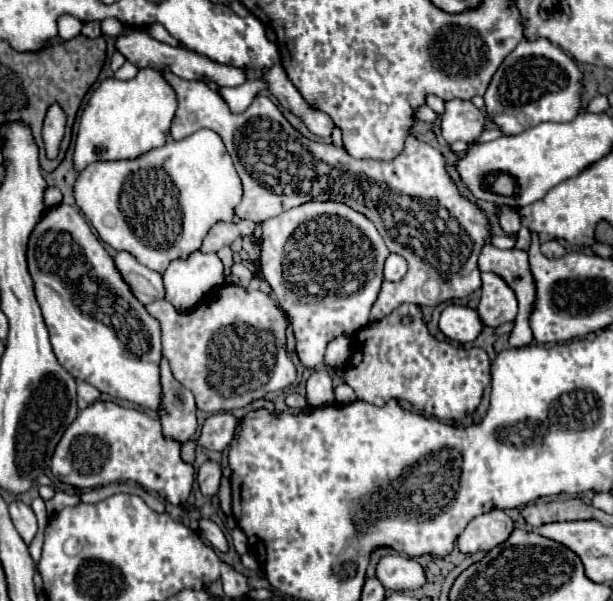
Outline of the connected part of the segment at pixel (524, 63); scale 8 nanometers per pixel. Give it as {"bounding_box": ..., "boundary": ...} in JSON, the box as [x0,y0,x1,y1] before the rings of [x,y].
{"bounding_box":[483,41,583,135],"boundary":[[[521,41],[497,69],[483,99],[489,117],[505,135],[543,121],[573,121],[583,109],[583,73],[575,59],[551,41]]]}

